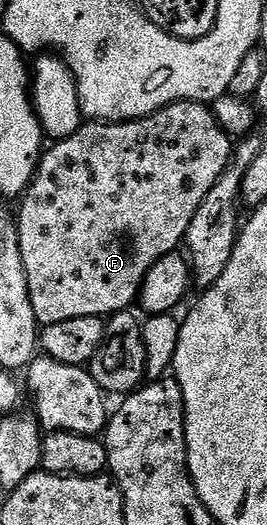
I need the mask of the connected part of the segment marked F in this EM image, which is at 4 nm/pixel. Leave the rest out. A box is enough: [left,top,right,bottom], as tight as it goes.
[17,102,233,327]

